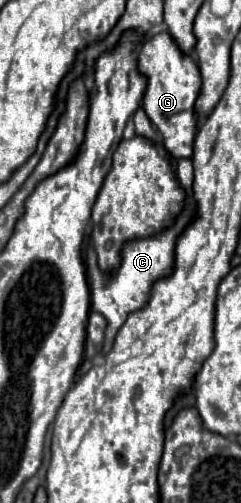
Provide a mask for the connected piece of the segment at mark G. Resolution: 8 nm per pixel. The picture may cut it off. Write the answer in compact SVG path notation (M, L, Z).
M159 32L149 36L145 44L141 44L141 48L137 50L137 68L141 68L141 76L145 76L147 80L143 108L149 120L161 132L165 150L171 154L173 160L191 158L197 130L197 116L193 104L197 92L201 90L201 76L195 58L183 52L169 32Z

